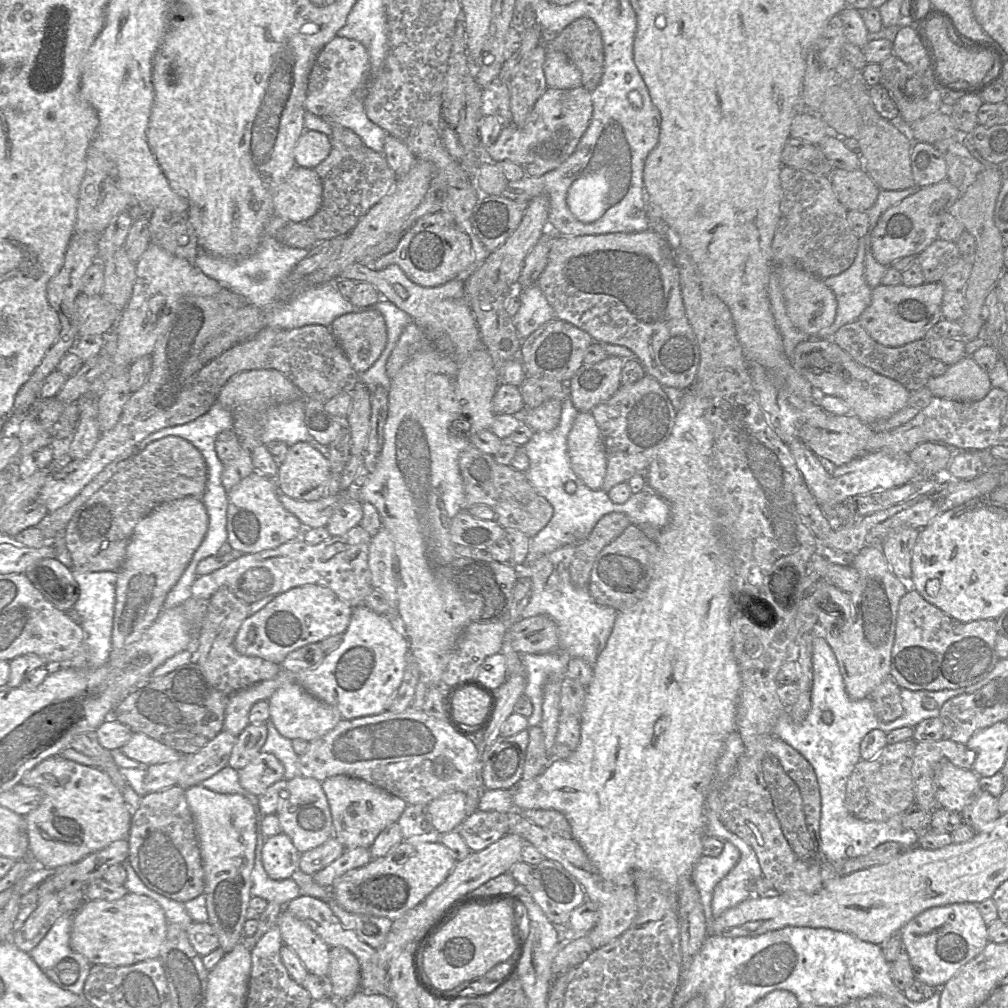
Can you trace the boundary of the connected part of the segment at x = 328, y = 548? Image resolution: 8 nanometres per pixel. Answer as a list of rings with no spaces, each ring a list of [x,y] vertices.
[[[357,525],[342,536],[331,536],[316,545],[308,544],[301,536],[274,549],[243,554],[210,574],[198,576],[191,587],[191,595],[209,601],[218,589],[227,587],[239,597],[237,591],[242,576],[250,569],[266,568],[272,574],[272,585],[257,592],[277,596],[295,587],[321,585],[330,588],[341,600],[354,608],[362,604],[373,589],[368,564],[371,538],[361,525]]]

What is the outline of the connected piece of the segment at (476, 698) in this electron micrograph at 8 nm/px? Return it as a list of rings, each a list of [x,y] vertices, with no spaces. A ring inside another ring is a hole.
[[[474,687],[460,688],[452,698],[452,716],[463,723],[479,723],[486,713],[488,702],[484,692]]]

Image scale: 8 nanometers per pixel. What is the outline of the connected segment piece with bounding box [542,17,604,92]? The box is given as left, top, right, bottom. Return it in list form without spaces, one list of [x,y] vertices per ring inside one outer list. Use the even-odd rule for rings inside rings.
[[[581,17],[569,24],[553,41],[542,44],[546,53],[558,51],[566,55],[580,71],[582,86],[589,92],[598,86],[604,70],[604,49],[601,33],[593,20]]]

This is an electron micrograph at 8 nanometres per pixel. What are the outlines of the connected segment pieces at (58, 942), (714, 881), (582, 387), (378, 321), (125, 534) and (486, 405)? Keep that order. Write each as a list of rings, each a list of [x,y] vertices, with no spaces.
[[[68,912],[58,918],[39,944],[28,954],[41,970],[55,969],[56,965],[65,958],[72,958],[79,964],[79,977],[71,985],[62,985],[63,990],[82,995],[85,981],[92,964],[82,954],[70,947],[70,936],[75,912]]]
[[[724,842],[719,856],[702,856],[695,865],[692,880],[700,895],[707,923],[707,933],[709,933],[709,926],[713,920],[712,899],[715,887],[732,870],[739,859],[739,850],[732,843]]]
[[[609,356],[598,363],[586,364],[577,370],[570,382],[570,396],[579,412],[592,409],[609,400],[621,386],[624,360]]]
[[[374,308],[340,316],[329,329],[358,375],[366,372],[386,347],[385,320]]]
[[[167,436],[149,444],[132,458],[118,463],[118,471],[75,512],[64,532],[72,570],[118,571],[137,523],[158,505],[189,496],[202,496],[208,479],[202,454],[190,442]]]
[[[353,263],[342,271],[338,279],[351,279],[356,283],[368,283],[372,285],[380,293],[383,299],[391,302],[412,318],[413,322],[421,328],[421,330],[431,342],[431,348],[427,351],[415,354],[406,364],[404,364],[396,376],[391,380],[390,389],[388,391],[388,416],[384,426],[384,442],[376,464],[376,468],[372,473],[369,474],[367,481],[361,487],[353,486],[348,490],[344,490],[340,494],[325,495],[315,501],[295,500],[280,492],[279,500],[289,512],[294,514],[300,520],[304,528],[326,527],[336,508],[349,499],[357,499],[361,502],[370,502],[376,507],[380,514],[382,527],[387,530],[394,542],[395,552],[400,565],[398,623],[400,624],[401,630],[409,641],[410,653],[418,664],[421,680],[423,680],[428,685],[428,687],[439,686],[442,685],[442,675],[445,672],[447,665],[455,651],[457,640],[464,628],[471,622],[464,602],[448,580],[448,568],[454,558],[458,556],[455,552],[455,545],[451,540],[450,523],[454,516],[463,510],[463,501],[465,497],[464,484],[459,467],[459,455],[471,444],[470,437],[472,435],[480,432],[481,430],[491,429],[491,425],[495,417],[495,413],[492,408],[492,400],[501,382],[500,374],[494,366],[492,357],[490,356],[487,347],[480,338],[475,316],[472,312],[469,302],[466,301],[464,280],[462,277],[450,280],[441,286],[422,287],[410,281],[403,271],[396,265],[390,265],[381,271],[373,271],[368,268],[366,264]]]

